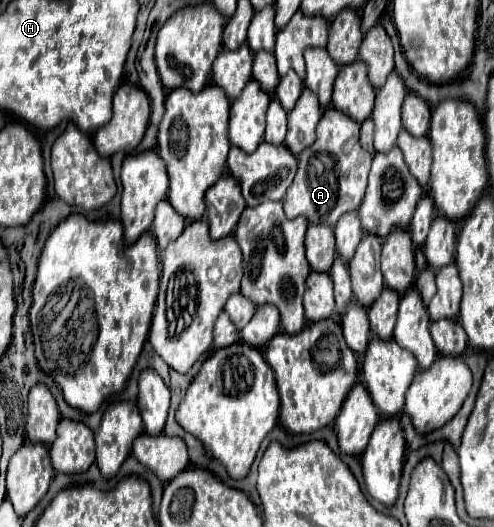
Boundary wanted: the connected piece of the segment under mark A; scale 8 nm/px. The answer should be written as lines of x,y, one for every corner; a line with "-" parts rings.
332,107
324,111
316,127
318,137
308,149
300,153
298,173
284,197
284,211
290,219
304,215
310,223
334,227
344,213
356,211
360,207
368,183
372,155
360,147
358,129
360,125
342,111

